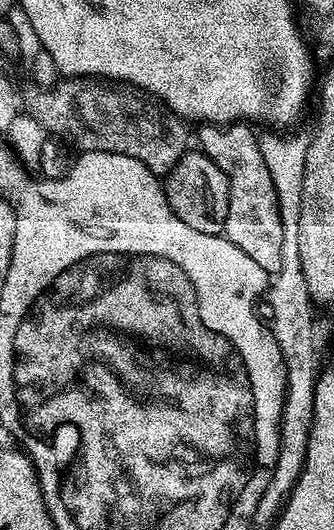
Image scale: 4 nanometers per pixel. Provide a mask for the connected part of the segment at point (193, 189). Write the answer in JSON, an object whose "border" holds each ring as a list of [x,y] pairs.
{"border":[[[198,149],[188,150],[165,176],[164,186],[169,207],[186,227],[202,234],[223,234],[229,207],[229,185],[225,173],[213,160]]]}

